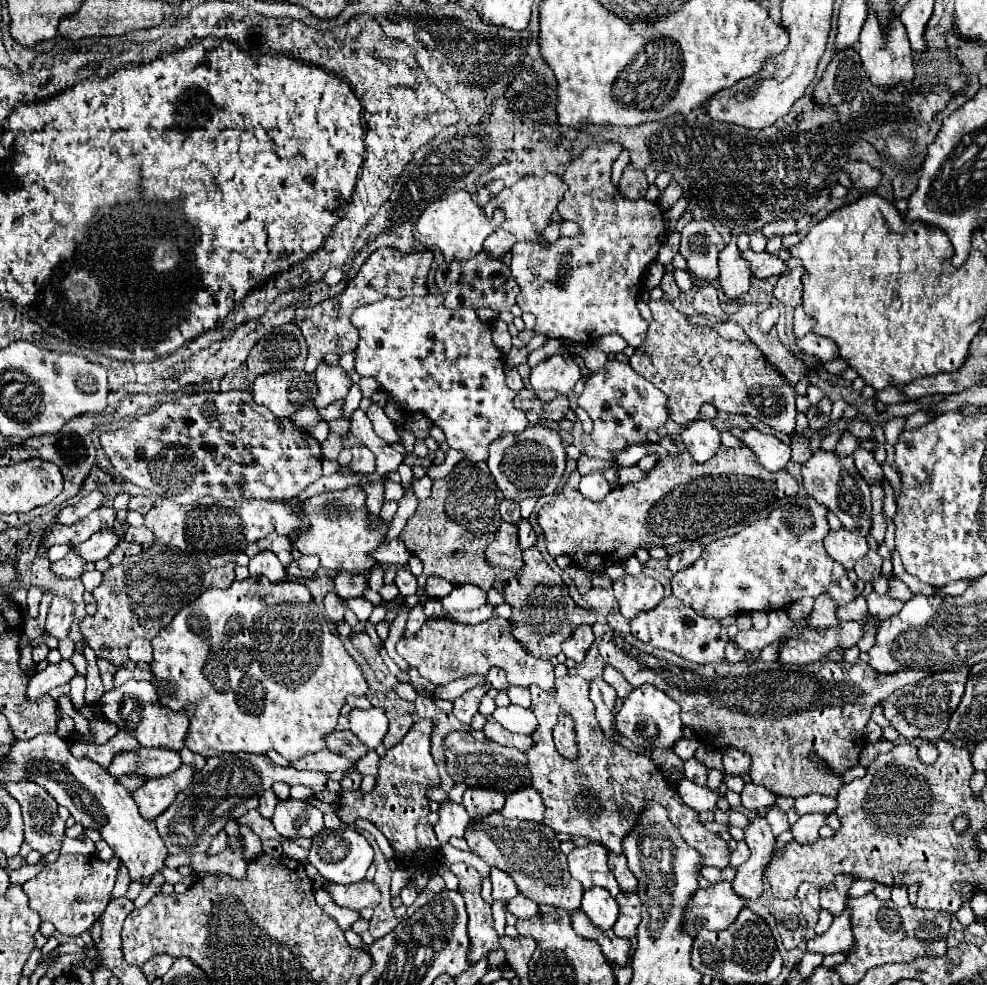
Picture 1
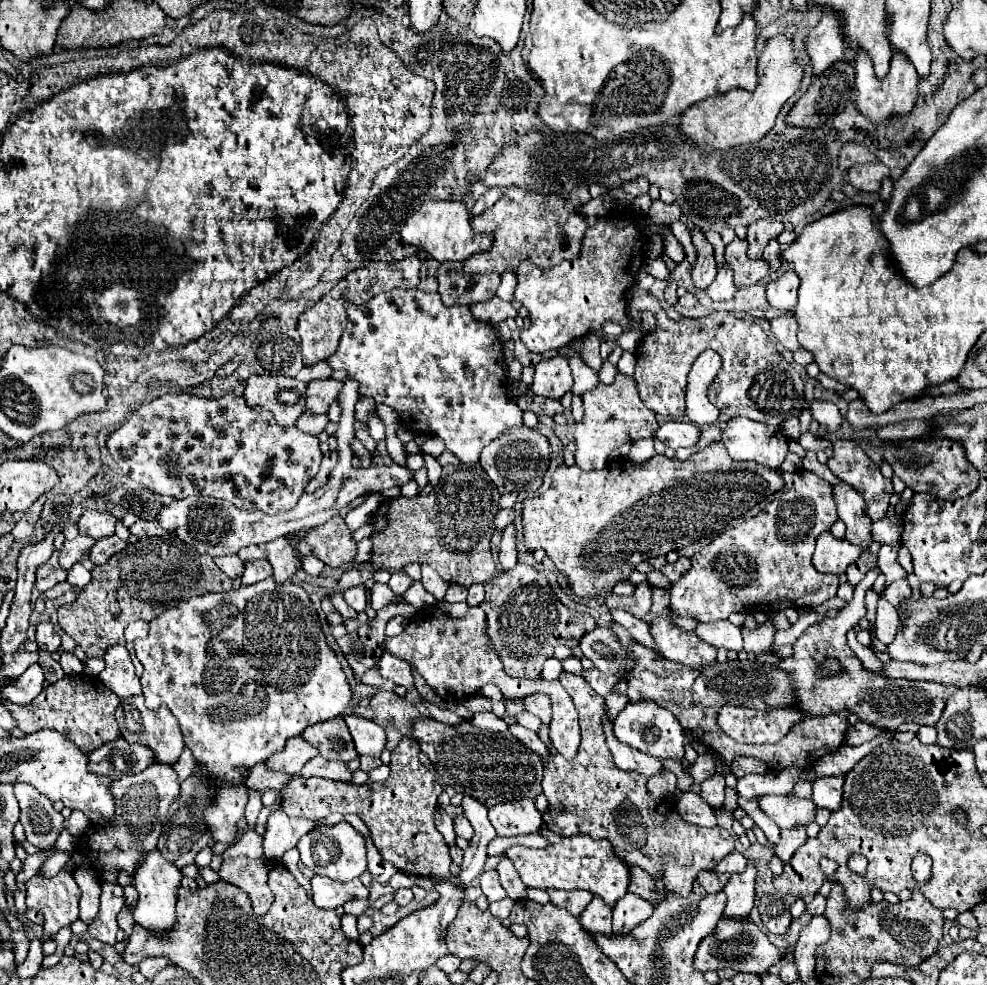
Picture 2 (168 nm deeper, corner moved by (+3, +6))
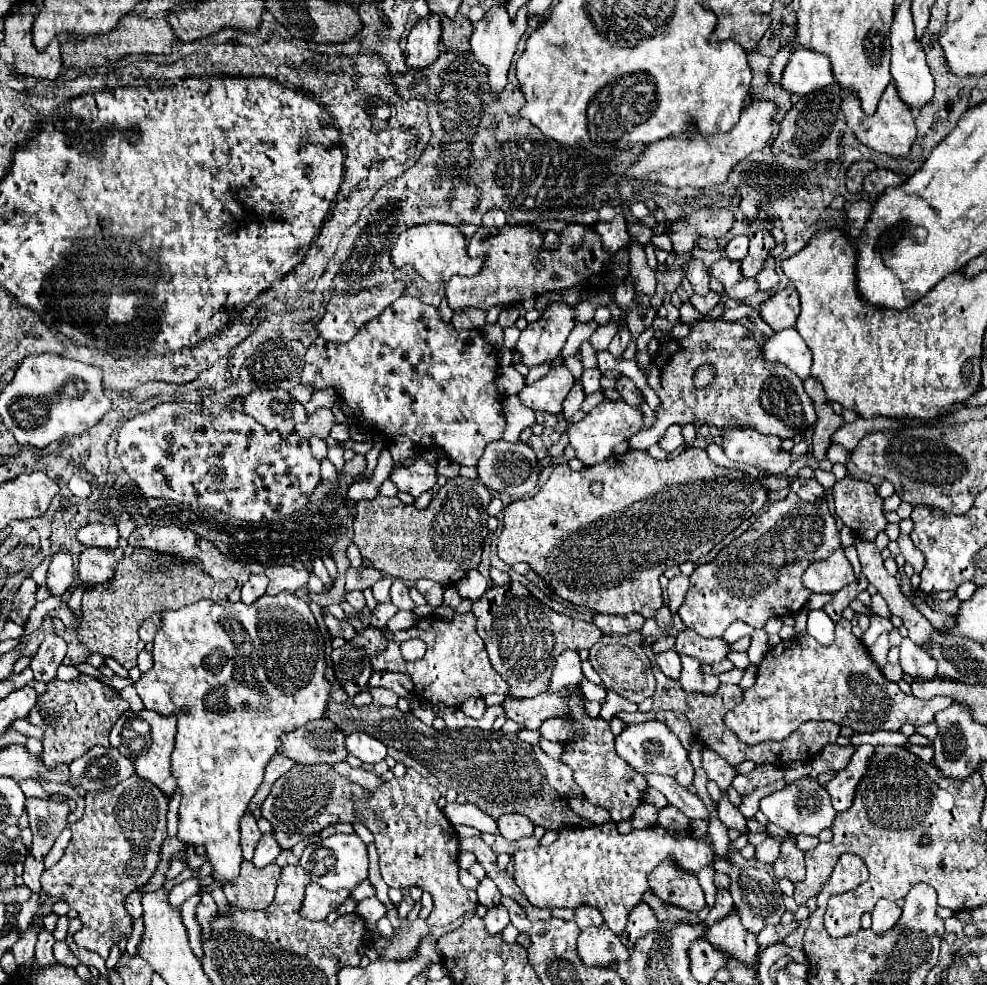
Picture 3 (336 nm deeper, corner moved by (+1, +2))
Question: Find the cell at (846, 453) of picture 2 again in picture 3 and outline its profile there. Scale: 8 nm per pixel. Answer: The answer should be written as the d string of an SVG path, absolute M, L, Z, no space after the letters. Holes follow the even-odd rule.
M851 474L833 488L835 512L857 538L875 540L885 530L887 518L883 514L883 500L869 482L861 482Z

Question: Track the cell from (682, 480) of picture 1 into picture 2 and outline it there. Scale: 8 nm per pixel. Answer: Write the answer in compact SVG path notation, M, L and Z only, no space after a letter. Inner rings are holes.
M713 442L705 448L701 448L699 452L695 452L689 460L681 462L677 458L667 458L667 456L653 456L649 462L645 462L643 466L631 466L631 464L625 464L625 458L619 458L619 460L613 460L607 464L607 468L603 468L601 472L583 472L579 466L567 466L567 464L561 464L555 474L553 474L553 484L551 488L541 494L541 496L535 496L535 498L527 498L523 502L523 534L525 534L525 544L529 550L537 550L537 548L543 548L547 552L547 556L555 562L557 570L565 572L569 576L569 582L571 582L571 588L577 596L581 598L591 598L595 594L611 594L611 588L619 582L619 580L627 580L629 572L639 564L643 562L645 558L649 556L665 556L667 552L671 550L681 550L685 546L689 546L691 542L695 540L701 540L701 538L709 538L713 536L715 532L723 530L731 520L735 520L737 516L745 514L747 510L751 510L753 506L757 506L761 500L769 498L771 494L779 492L781 488L785 486L785 480L781 476L781 472L777 470L771 470L771 468L763 468L761 464L755 464L755 462L735 462L727 456L727 448L723 448L723 442Z

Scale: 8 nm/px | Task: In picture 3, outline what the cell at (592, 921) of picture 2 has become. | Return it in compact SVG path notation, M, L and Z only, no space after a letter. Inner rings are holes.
M605 924L601 928L585 928L577 940L577 952L585 966L613 968L619 962L629 960L629 950L621 944L619 936L615 936Z

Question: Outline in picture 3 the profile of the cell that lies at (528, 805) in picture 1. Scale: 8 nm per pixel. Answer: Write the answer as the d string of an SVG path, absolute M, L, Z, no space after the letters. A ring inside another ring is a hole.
M505 814L497 820L501 836L507 840L519 840L523 836L533 836L533 822L523 814Z

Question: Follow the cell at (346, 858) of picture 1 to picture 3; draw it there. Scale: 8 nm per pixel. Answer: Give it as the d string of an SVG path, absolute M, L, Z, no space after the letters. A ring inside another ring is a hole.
M333 834L329 838L323 838L319 844L309 844L303 850L299 864L305 868L305 872L309 872L311 880L317 882L321 888L325 890L345 888L351 892L367 878L367 868L369 868L367 846L357 834Z

